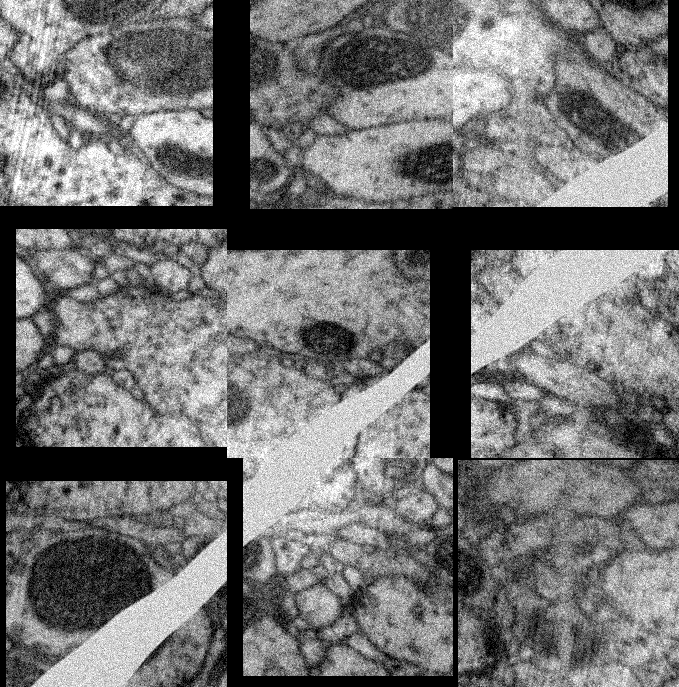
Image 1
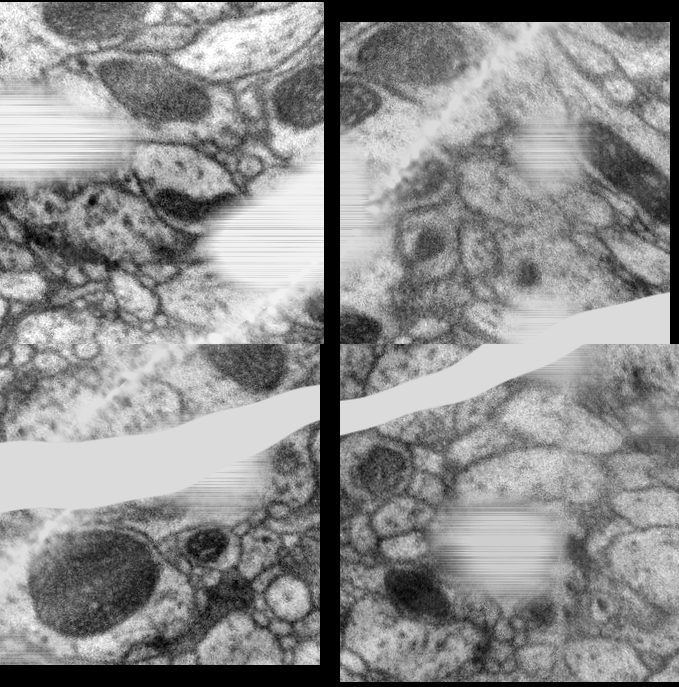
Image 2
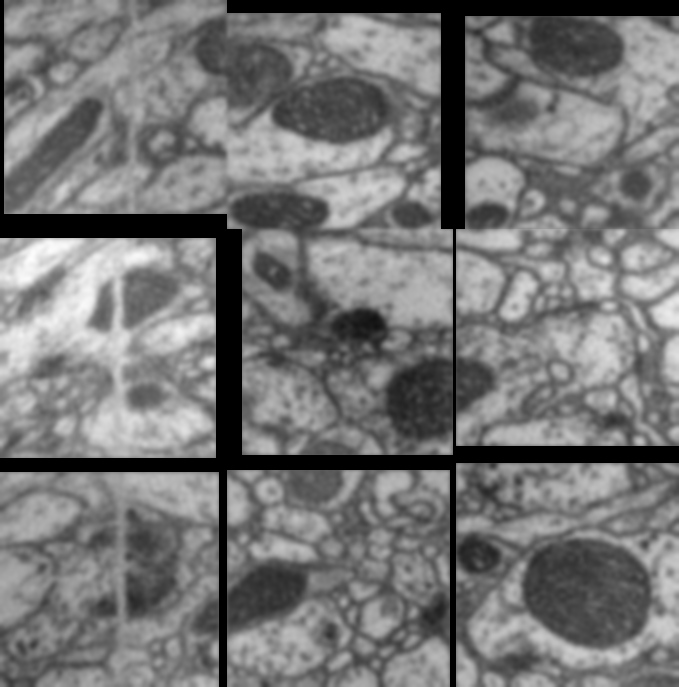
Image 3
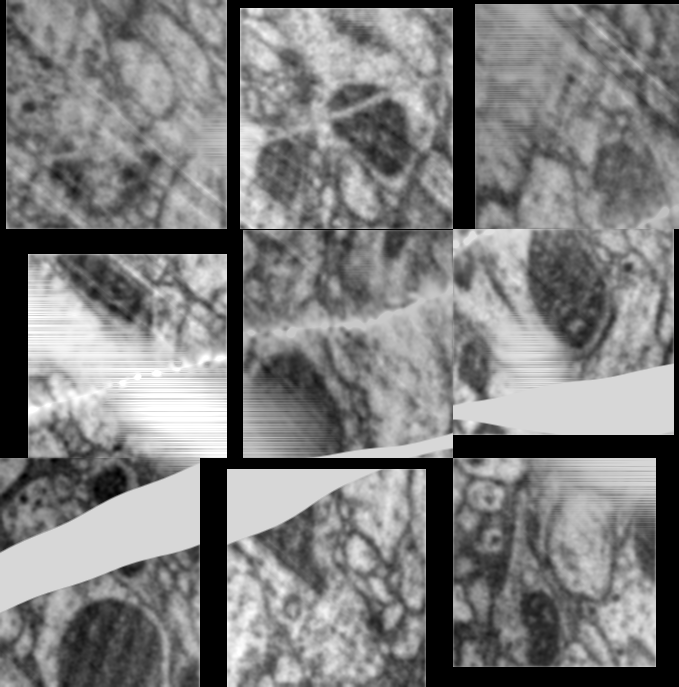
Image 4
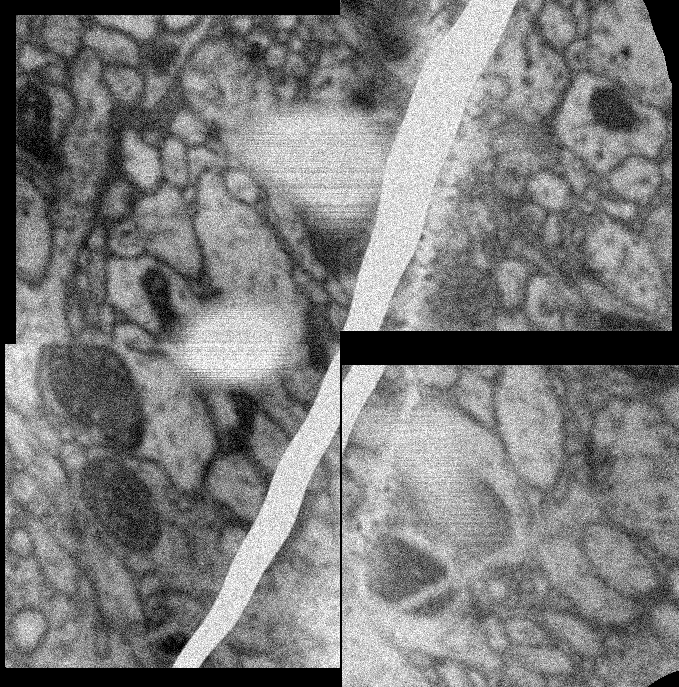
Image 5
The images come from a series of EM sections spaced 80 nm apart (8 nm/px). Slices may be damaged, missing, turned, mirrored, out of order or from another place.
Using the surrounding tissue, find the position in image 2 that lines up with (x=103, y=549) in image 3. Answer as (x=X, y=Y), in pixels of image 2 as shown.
(x=578, y=533)

